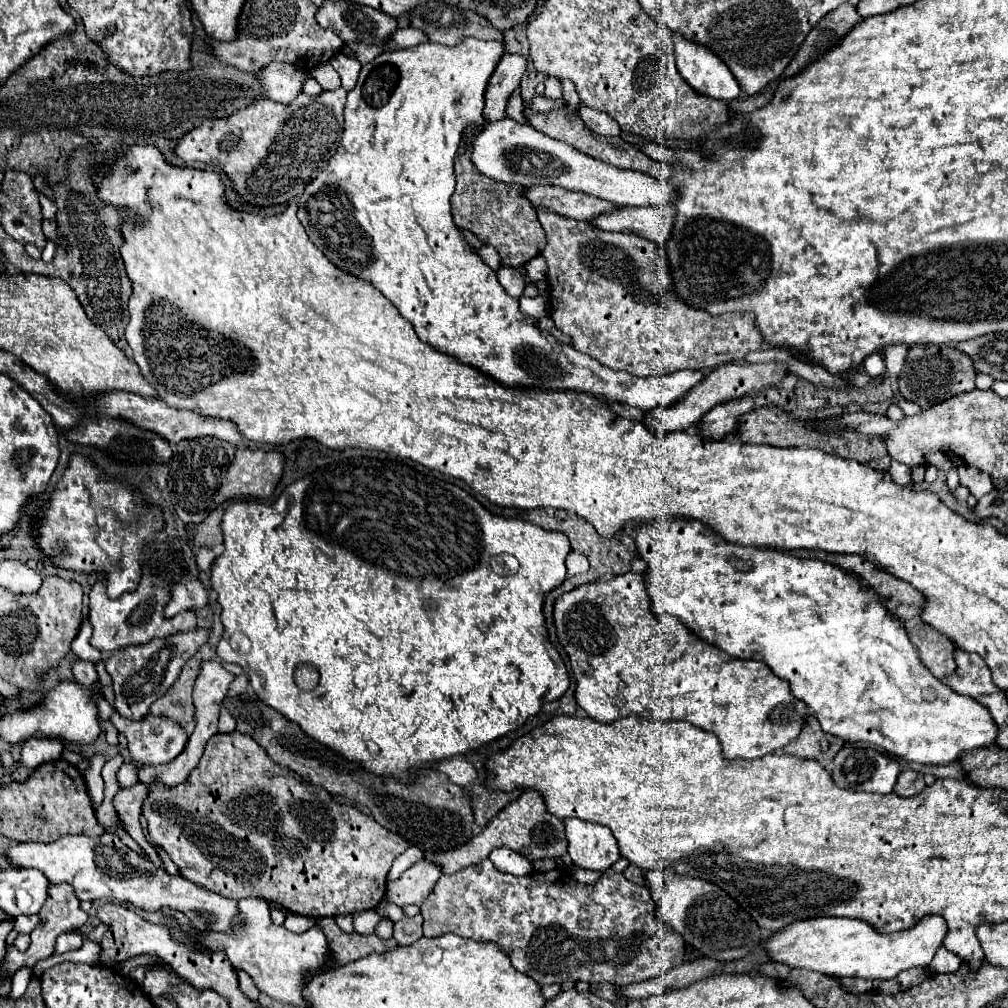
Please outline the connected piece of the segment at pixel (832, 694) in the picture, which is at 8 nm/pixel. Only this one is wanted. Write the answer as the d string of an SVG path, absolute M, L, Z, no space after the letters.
M669 518L669 520L657 520L651 524L643 524L635 530L635 542L637 542L637 555L647 562L645 578L647 578L647 592L651 596L651 608L657 616L669 614L677 616L691 632L695 632L701 640L725 650L729 656L737 656L743 660L763 660L777 676L787 680L791 684L791 692L797 700L803 700L809 710L817 716L821 722L821 728L827 734L833 734L837 738L843 738L847 742L871 742L883 750L887 750L893 756L905 758L907 762L917 762L925 766L947 766L953 762L959 762L963 752L971 752L975 748L993 746L997 738L997 724L993 722L989 710L981 706L977 700L969 696L961 696L953 692L949 686L945 686L939 678L935 678L919 660L917 646L911 644L909 634L903 626L903 622L897 616L889 616L889 610L883 606L881 596L865 586L853 572L845 572L839 566L833 566L823 560L807 560L797 558L783 550L749 550L745 546L733 546L731 542L725 542L719 532L709 528L703 522L697 520L681 520L681 518Z

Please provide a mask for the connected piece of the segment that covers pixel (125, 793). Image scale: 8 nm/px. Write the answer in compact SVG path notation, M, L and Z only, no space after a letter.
M138 781L135 786L129 789L120 789L115 795L113 805L118 815L120 815L119 818L124 822L127 833L147 852L149 858L157 866L164 869L163 863L157 854L157 848L146 840L140 825L141 807L147 793L146 786Z

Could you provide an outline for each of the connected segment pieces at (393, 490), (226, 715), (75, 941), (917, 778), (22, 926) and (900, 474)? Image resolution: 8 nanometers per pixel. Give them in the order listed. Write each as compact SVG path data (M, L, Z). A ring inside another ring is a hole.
M365 452L339 466L321 468L307 478L289 484L275 504L229 504L221 526L225 534L225 552L211 568L211 588L219 596L225 626L223 638L217 644L217 656L225 662L237 662L249 676L255 694L263 702L269 702L279 714L297 722L309 738L335 750L349 762L357 762L357 766L369 774L393 776L405 786L411 786L417 778L417 770L477 750L487 742L517 730L527 718L537 716L545 704L559 700L569 688L569 672L561 654L549 640L543 614L547 592L559 588L567 574L565 558L571 552L571 546L563 532L551 532L531 522L495 516L455 484L439 480L431 472L423 472L381 452ZM299 664L311 664L321 674L319 684L311 692L305 692L295 684L293 674ZM369 742L379 750L369 750Z
M221 710L221 716L219 716L219 732L231 732L231 730L235 730L235 718L231 716L231 712L229 710Z
M65 932L57 938L55 954L63 954L69 950L77 950L77 948L81 948L81 936L73 936L73 932Z
M903 770L903 772L899 774L899 778L897 778L895 794L899 794L899 796L915 796L915 794L919 794L923 788L925 788L925 780L923 780L923 774L921 774L921 772Z
M21 916L21 918L15 918L15 930L19 930L21 934L29 934L37 928L37 924L41 922L39 916Z
M891 462L891 466L889 466L889 474L891 474L891 478L893 478L897 484L905 484L905 486L911 484L911 468L905 466L905 464Z

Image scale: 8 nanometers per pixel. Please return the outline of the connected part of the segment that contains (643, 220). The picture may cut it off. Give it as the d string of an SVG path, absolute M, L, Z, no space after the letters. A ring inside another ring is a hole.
M621 206L591 220L591 226L605 232L627 232L663 244L673 226L671 206Z

